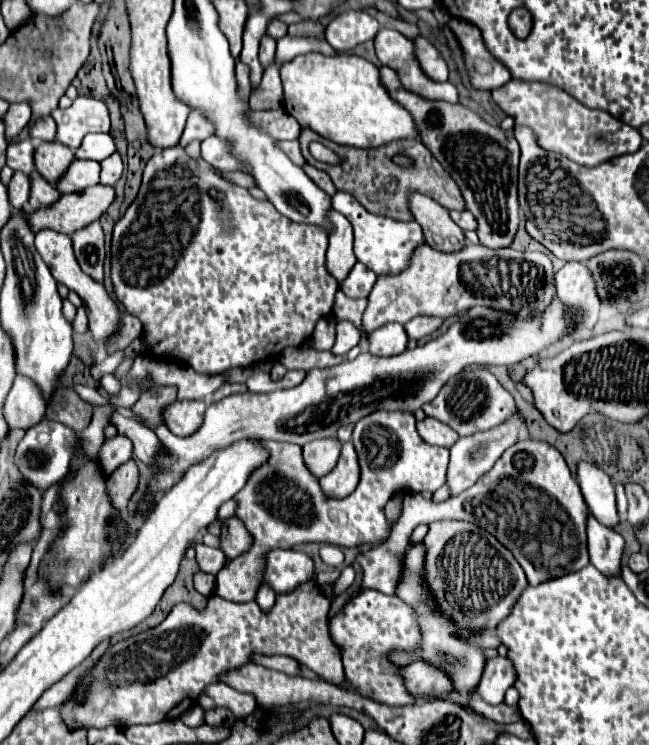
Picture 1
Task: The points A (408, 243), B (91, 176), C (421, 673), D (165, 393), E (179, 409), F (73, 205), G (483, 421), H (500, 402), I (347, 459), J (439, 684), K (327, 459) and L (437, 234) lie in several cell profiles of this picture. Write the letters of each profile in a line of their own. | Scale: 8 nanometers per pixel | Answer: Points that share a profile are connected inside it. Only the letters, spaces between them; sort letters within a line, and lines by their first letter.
A
B
C J
D
E
F
G H
I
K
L

